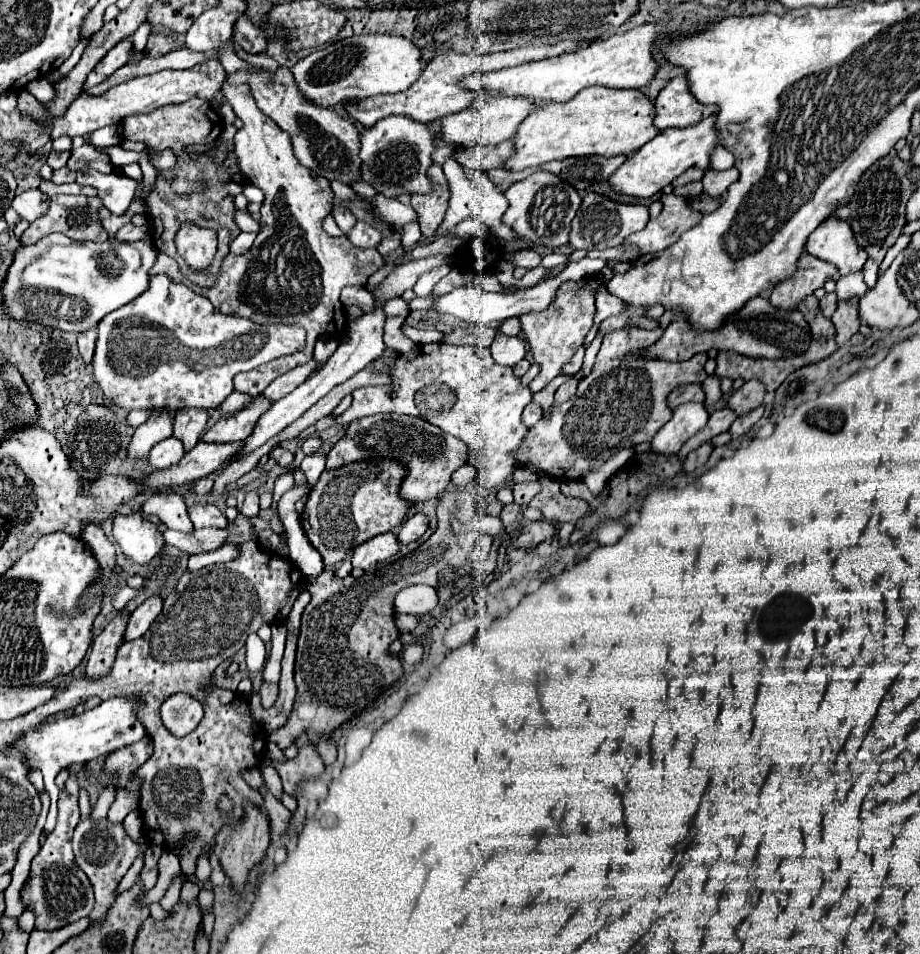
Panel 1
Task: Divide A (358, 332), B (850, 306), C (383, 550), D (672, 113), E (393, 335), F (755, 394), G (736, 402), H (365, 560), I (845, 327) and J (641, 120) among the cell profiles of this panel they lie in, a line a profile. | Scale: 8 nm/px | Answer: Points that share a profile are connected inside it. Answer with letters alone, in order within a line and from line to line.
A
B I
C H
D
E
F G
J

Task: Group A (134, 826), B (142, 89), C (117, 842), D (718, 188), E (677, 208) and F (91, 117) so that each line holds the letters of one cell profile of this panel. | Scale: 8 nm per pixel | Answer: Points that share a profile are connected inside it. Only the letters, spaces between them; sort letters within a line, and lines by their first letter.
A
B F
C
D
E

